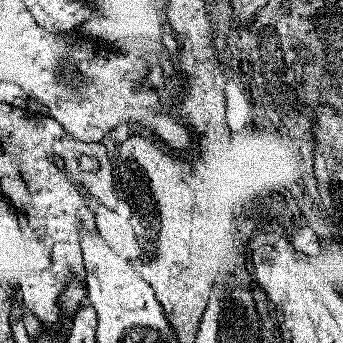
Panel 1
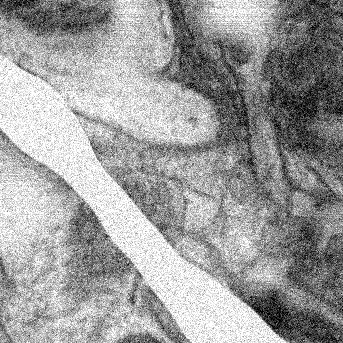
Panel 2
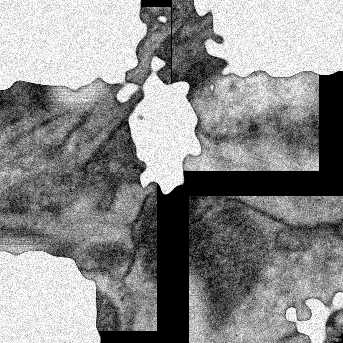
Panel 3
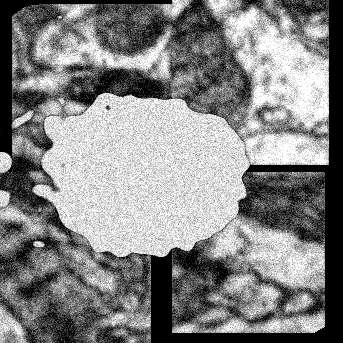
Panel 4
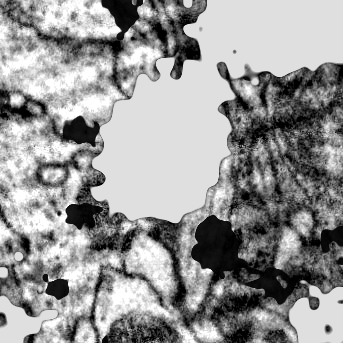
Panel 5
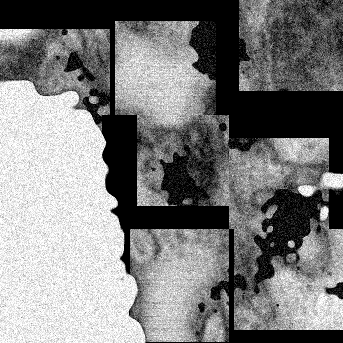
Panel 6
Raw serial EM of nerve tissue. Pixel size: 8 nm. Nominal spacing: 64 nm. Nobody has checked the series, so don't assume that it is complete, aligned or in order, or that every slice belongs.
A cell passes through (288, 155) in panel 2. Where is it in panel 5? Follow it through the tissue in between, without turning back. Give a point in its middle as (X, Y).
(301, 220)

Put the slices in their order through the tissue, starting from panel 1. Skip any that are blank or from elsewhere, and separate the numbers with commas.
1, 6, 5, 2, 3, 4

